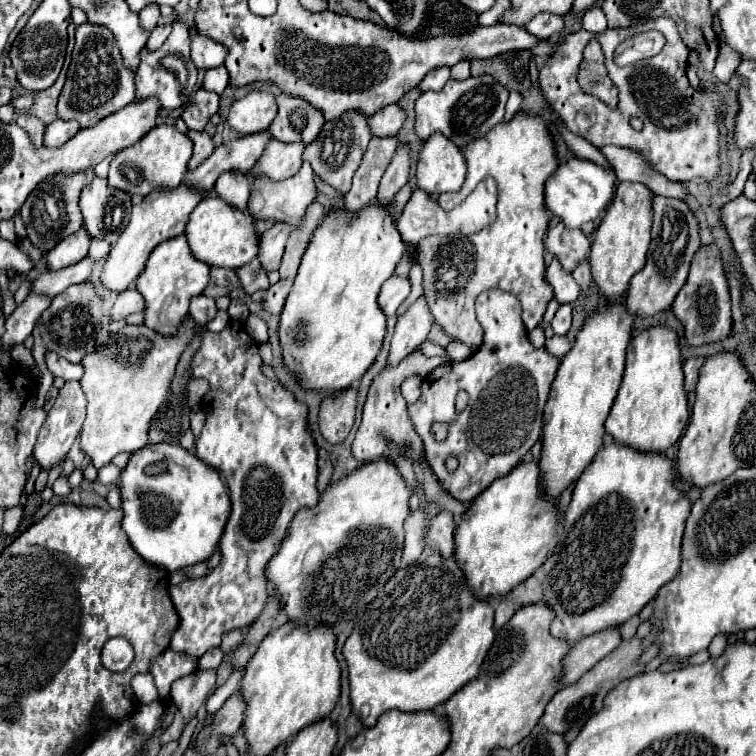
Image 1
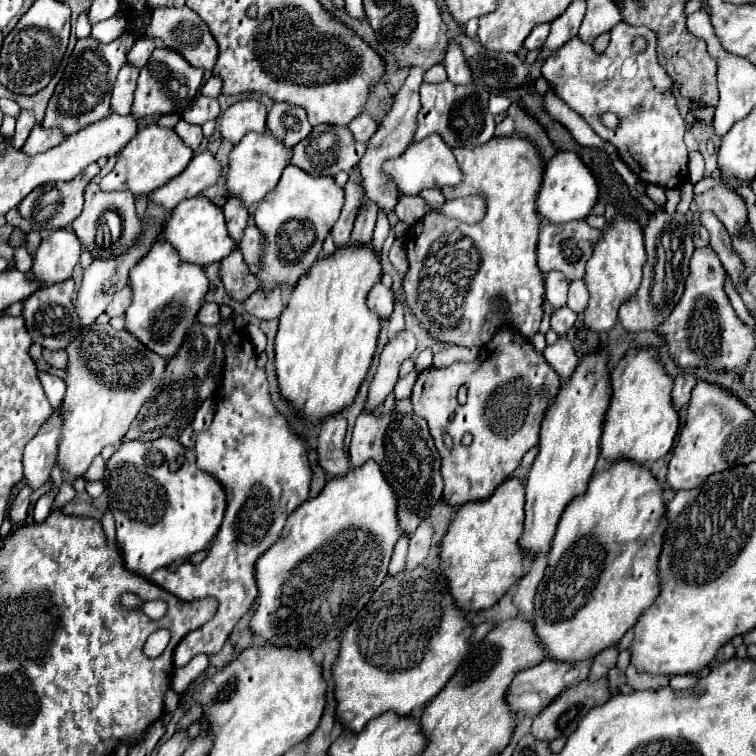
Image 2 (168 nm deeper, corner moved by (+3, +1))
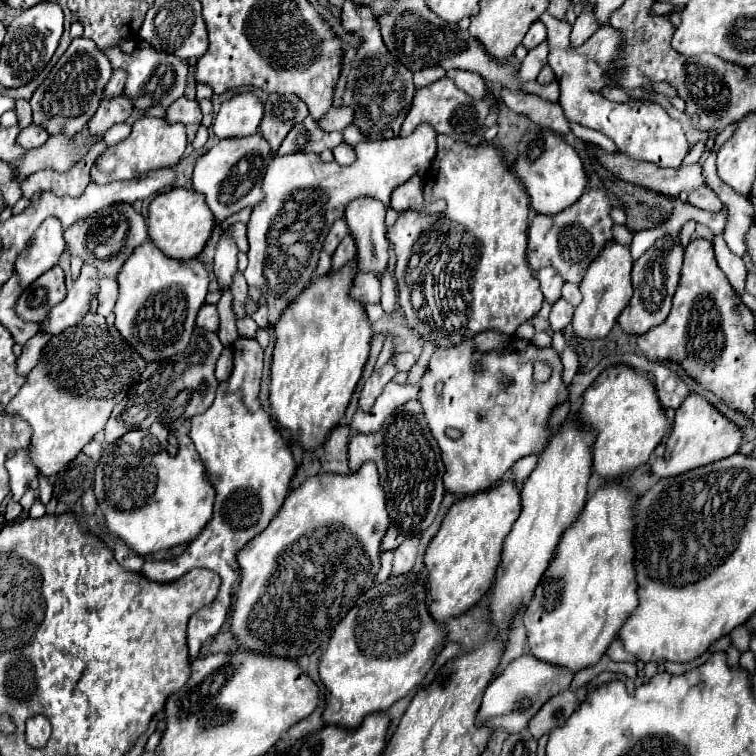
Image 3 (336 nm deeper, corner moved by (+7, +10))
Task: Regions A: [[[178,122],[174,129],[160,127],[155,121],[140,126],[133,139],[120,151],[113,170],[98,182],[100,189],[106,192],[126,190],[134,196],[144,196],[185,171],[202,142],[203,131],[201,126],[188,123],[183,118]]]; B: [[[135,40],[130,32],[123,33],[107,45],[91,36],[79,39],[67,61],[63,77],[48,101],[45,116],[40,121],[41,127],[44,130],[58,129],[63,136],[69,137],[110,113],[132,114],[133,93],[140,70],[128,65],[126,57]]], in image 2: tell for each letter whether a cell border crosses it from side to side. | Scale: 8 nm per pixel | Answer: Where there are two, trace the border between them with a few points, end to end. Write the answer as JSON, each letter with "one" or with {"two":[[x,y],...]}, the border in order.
{"A":{"two":[[174,129],[176,135],[193,152]]},"B":{"two":[[127,63],[116,74],[109,102],[110,112]]}}

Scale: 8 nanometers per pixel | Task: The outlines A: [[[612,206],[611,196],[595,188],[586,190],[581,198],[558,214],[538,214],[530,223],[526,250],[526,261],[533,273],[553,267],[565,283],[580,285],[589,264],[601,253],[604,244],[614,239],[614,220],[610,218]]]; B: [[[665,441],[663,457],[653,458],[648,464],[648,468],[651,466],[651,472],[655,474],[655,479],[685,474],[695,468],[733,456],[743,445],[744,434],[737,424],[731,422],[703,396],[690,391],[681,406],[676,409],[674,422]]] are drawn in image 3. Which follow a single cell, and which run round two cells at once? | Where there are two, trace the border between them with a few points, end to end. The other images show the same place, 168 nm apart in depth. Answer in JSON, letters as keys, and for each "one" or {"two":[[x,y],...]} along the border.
{"A":"one","B":"one"}

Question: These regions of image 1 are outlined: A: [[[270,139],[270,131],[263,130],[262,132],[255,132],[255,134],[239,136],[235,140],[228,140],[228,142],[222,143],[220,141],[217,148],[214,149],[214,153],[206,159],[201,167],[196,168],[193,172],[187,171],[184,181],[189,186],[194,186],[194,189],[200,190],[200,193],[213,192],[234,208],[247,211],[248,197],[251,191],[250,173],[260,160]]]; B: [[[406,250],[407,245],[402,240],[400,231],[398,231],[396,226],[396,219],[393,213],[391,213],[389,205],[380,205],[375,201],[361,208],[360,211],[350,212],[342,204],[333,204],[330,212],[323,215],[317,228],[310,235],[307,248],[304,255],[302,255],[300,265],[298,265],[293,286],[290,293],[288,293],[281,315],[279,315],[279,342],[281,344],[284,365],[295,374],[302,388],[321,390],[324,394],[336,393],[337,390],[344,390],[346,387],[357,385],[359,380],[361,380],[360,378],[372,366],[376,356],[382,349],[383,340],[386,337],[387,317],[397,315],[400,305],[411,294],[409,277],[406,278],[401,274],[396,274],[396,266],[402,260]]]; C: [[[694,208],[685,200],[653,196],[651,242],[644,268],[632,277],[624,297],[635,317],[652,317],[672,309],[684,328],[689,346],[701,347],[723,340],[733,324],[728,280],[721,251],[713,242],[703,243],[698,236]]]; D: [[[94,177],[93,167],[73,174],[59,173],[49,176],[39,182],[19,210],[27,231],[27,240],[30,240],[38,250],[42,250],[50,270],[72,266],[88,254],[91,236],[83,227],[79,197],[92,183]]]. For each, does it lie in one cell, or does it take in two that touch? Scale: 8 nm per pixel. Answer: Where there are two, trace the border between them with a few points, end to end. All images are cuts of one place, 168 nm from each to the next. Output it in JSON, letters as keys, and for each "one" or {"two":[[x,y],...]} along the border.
{"A":{"two":[[249,174],[239,169],[225,171],[214,182],[212,191]]},"B":{"two":[[395,274],[380,287],[377,295],[377,304],[386,317]]},"C":{"two":[[703,243],[695,251],[689,263],[685,282],[675,295],[670,306],[671,308]]},"D":{"two":[[82,227],[66,238],[61,239],[44,255]]}}

